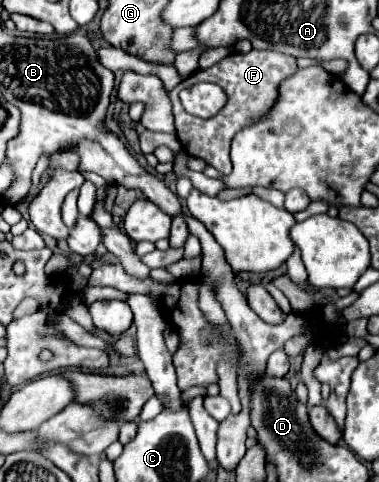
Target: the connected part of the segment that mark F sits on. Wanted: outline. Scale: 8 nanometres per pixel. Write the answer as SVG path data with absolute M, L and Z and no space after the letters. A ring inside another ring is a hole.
M251 50L249 54L231 54L225 60L221 60L219 64L215 64L207 70L197 70L189 78L185 78L171 92L177 138L183 146L183 150L189 156L203 158L209 166L217 168L219 172L229 174L231 172L229 146L231 146L233 136L239 130L243 130L245 126L251 126L253 122L259 122L261 118L265 118L271 112L271 108L277 102L279 84L283 80L287 80L289 76L293 76L295 72L297 72L297 60L293 56L277 54L277 52L269 52L269 50ZM197 82L215 82L215 84L221 84L223 90L227 92L229 102L225 104L225 108L217 116L201 120L201 118L191 116L183 110L183 106L179 102L179 90L189 88L189 84L197 84Z

